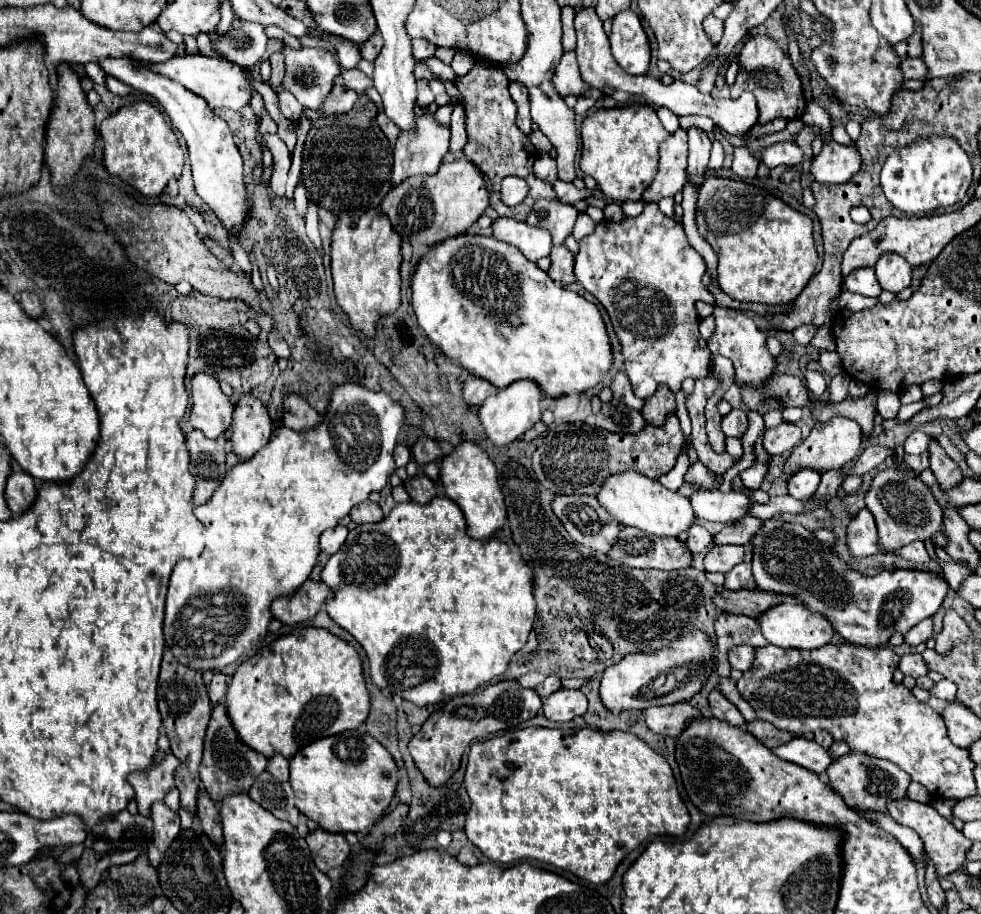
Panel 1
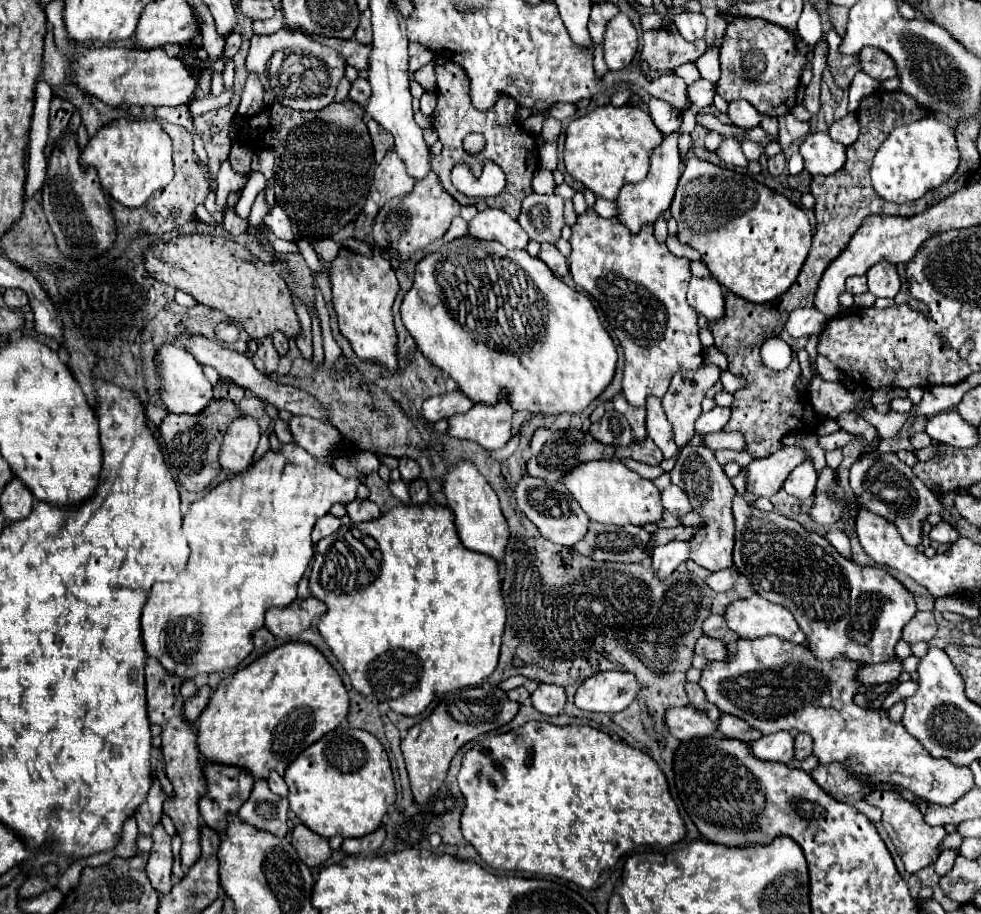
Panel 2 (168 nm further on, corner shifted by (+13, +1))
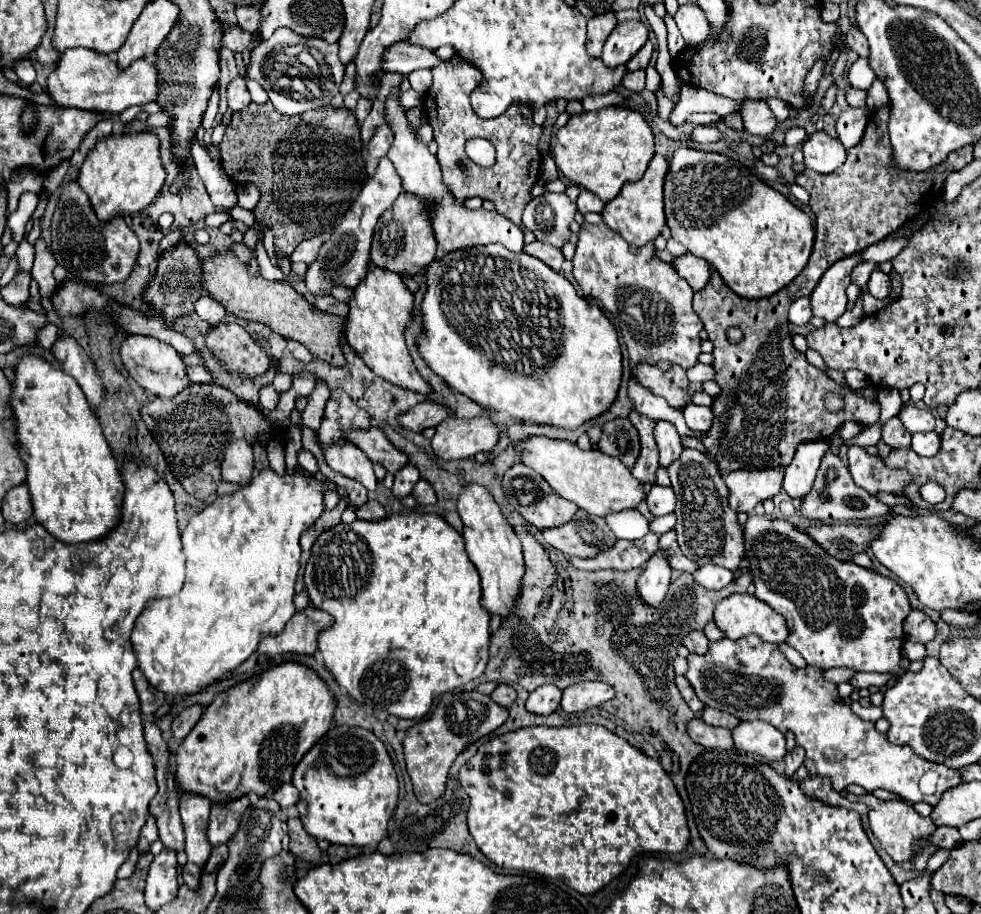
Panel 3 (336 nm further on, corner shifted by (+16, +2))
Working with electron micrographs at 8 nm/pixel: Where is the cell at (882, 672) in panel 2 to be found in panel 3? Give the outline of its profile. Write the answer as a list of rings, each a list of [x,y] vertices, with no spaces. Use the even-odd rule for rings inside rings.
[[[838,667],[838,669],[828,669],[828,671],[824,671],[824,679],[828,679],[830,683],[850,681],[852,675],[854,675],[854,671],[848,669],[848,667]]]

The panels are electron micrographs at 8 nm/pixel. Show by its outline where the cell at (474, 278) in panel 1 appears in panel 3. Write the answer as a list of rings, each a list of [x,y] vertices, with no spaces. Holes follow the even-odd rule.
[[[484,245],[484,247],[470,247],[470,249],[460,249],[444,255],[442,261],[430,263],[426,275],[428,275],[428,291],[422,301],[422,317],[424,317],[424,329],[426,333],[418,339],[418,349],[424,361],[440,375],[450,387],[460,391],[462,395],[470,397],[478,405],[482,405],[486,411],[506,411],[512,419],[518,421],[532,421],[538,425],[552,425],[560,429],[578,429],[590,419],[600,417],[610,409],[614,403],[620,381],[622,381],[622,353],[620,353],[620,343],[618,335],[610,323],[610,319],[602,313],[602,309],[580,297],[574,289],[574,285],[564,279],[560,273],[552,271],[546,263],[542,263],[536,257],[522,253],[512,253],[506,247],[500,245]]]

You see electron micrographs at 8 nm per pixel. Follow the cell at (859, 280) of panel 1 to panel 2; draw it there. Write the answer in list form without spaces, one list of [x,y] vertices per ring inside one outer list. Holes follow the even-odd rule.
[[[851,276],[851,278],[847,278],[847,292],[851,292],[853,296],[867,292],[865,276]]]

